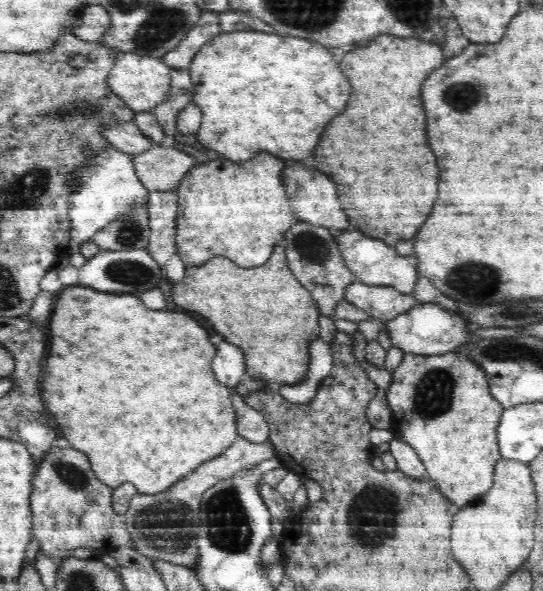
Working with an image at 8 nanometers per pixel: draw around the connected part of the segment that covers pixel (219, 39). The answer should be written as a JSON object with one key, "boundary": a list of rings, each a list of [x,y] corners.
{"boundary":[[[253,29],[225,32],[201,46],[189,64],[193,81],[193,103],[202,112],[202,121],[196,136],[199,143],[213,156],[224,157],[235,163],[251,160],[257,152],[273,152],[281,160],[301,160],[313,154],[325,124],[345,108],[351,86],[333,54],[321,44],[311,44],[304,38],[281,38],[275,32]]]}

